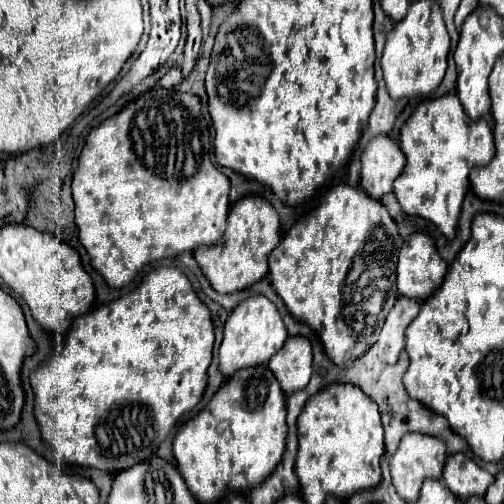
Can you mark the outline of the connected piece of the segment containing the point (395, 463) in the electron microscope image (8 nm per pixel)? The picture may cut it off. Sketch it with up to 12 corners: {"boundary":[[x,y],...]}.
{"boundary":[[406,434],[390,460],[396,492],[418,500],[426,478],[440,478],[446,444]]}

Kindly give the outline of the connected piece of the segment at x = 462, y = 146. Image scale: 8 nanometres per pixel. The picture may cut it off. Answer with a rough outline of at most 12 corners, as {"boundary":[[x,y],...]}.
{"boundary":[[452,92],[400,130],[394,194],[454,240],[468,174],[494,156]]}

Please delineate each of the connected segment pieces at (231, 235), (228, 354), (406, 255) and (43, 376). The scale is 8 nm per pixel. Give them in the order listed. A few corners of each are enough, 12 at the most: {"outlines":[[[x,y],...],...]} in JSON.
{"outlines":[[[260,196],[236,202],[222,242],[194,252],[216,292],[268,274],[280,218]],[[266,296],[242,300],[224,324],[220,372],[266,364],[286,326]],[[414,234],[398,254],[400,296],[424,302],[448,264]],[[178,268],[32,372],[60,463],[122,472],[202,398],[214,326]]]}

